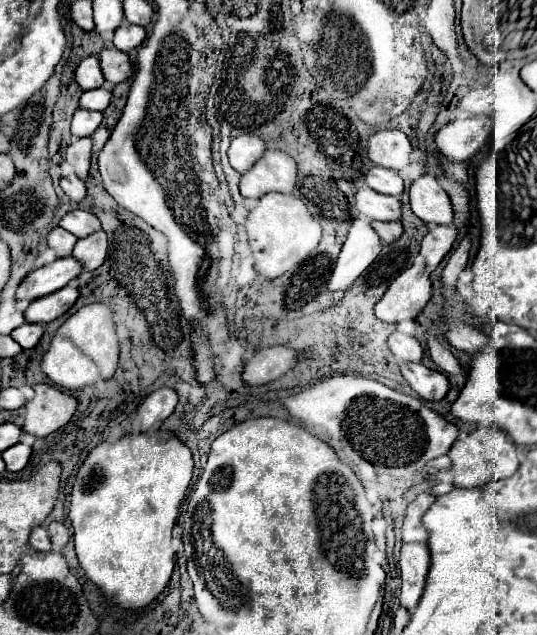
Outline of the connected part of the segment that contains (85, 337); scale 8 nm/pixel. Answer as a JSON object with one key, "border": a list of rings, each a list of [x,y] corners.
{"border":[[[93,303],[73,313],[53,335],[49,349],[41,359],[41,371],[53,385],[77,391],[87,385],[95,385],[101,379],[111,379],[117,369],[119,343],[111,317],[111,307],[105,303]]]}

